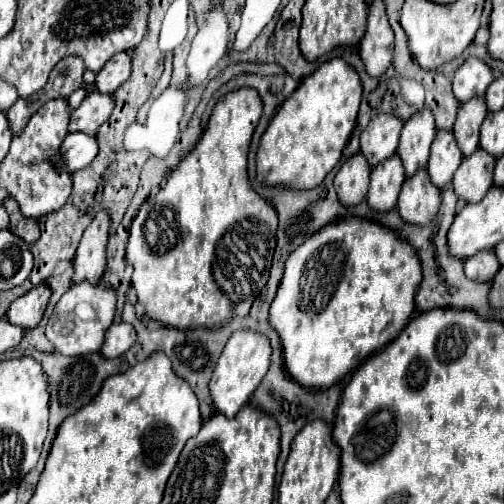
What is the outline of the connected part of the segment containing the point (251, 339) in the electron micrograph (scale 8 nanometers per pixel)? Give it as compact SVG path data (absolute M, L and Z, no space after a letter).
M235 331L221 357L217 359L215 367L213 367L213 377L209 381L209 391L211 391L211 399L213 405L219 413L227 415L227 419L233 419L237 415L237 411L249 403L253 391L257 389L257 385L261 383L261 379L265 377L269 363L271 363L271 347L269 347L269 339L261 333L255 331Z

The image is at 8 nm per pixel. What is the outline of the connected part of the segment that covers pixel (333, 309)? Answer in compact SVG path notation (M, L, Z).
M349 217L349 219L343 219L343 221L335 221L335 223L329 223L327 227L319 229L309 239L305 239L293 251L293 255L289 255L289 259L285 263L285 275L281 279L281 285L277 289L277 295L275 295L275 299L271 303L271 311L269 311L269 323L277 331L277 335L281 337L283 361L285 361L285 367L287 367L287 375L291 375L291 379L295 379L295 383L299 383L301 387L315 389L315 391L337 385L347 373L351 373L361 363L365 363L367 357L375 355L375 351L381 351L387 343L391 343L391 339L395 339L395 335L399 335L399 331L407 325L407 321L409 321L409 317L415 309L415 291L417 291L419 279L421 279L421 263L417 259L415 249L405 239L395 235L395 231L391 231L389 227L373 223L369 219Z

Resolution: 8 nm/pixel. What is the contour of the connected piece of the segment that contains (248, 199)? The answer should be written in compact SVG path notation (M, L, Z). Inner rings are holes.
M239 89L233 93L227 93L217 107L213 109L211 121L207 125L207 129L203 131L199 143L193 147L193 151L189 155L183 157L183 161L179 163L177 169L173 169L167 179L165 185L161 185L161 189L151 195L139 209L137 217L133 219L131 225L131 235L129 235L129 243L127 243L127 263L133 267L133 275L131 275L131 287L137 293L137 301L143 305L145 315L153 321L159 321L161 325L167 327L175 327L175 329L197 329L197 327L215 327L215 325L225 325L227 321L231 321L237 315L247 315L255 297L259 295L259 291L263 289L263 285L269 279L269 269L271 269L271 259L273 259L273 251L275 251L275 231L277 231L277 215L275 209L269 201L265 201L263 197L259 197L249 179L247 179L247 153L249 153L249 143L251 143L251 135L255 131L255 125L259 121L263 113L263 103L261 97L257 95L255 89Z

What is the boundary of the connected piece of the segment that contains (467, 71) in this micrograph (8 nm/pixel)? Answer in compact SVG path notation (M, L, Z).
M467 59L455 71L453 95L459 103L469 101L471 97L483 97L491 81L493 81L493 71L491 67L487 67L487 63L479 59Z

